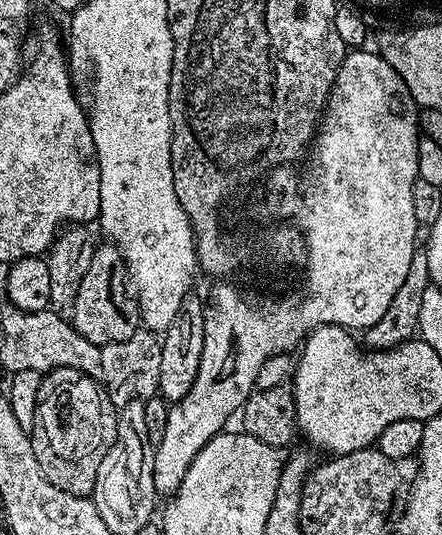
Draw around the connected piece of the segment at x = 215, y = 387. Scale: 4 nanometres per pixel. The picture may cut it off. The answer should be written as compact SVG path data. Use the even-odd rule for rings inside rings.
M349 52L345 56L344 62L340 64L340 69L336 72L336 82L332 85L332 93L328 96L328 103L324 107L323 114L318 122L318 132L314 138L313 148L315 150L316 161L315 165L313 165L313 174L311 175L310 182L306 187L298 189L297 183L292 176L287 174L277 176L275 189L284 197L284 207L293 212L294 216L299 220L301 235L303 237L303 293L299 304L271 304L258 307L236 285L219 283L214 285L215 288L210 297L207 296L204 308L204 347L202 347L202 357L196 377L184 398L173 402L169 406L165 434L162 435L162 442L155 446L151 456L154 485L157 494L161 496L168 497L176 492L182 479L184 479L190 463L198 455L198 451L211 438L221 433L229 424L227 421L231 417L233 420L239 414L240 410L243 409L246 399L257 388L256 380L258 379L259 368L262 367L262 363L266 363L272 356L291 354L303 342L304 338L313 329L319 329L322 323L325 325L341 325L343 329L349 331L363 331L374 327L374 323L378 323L378 319L382 319L382 315L386 315L386 307L390 307L390 303L394 303L394 294L398 292L398 287L402 287L402 282L406 279L406 271L410 271L412 256L418 252L418 245L416 245L418 226L414 219L414 202L412 200L412 188L419 178L418 149L422 138L422 134L418 128L418 106L412 100L406 83L400 78L398 71L394 71L394 67L390 67L390 63L386 63L386 59L381 57L379 52L364 52ZM311 305L316 310L313 311L312 317L308 317L308 308Z

